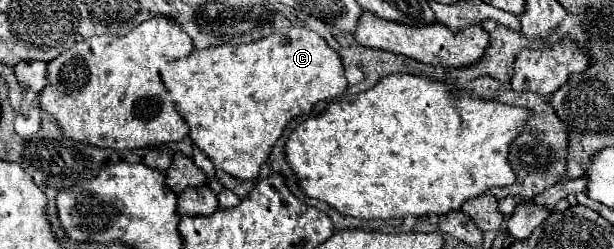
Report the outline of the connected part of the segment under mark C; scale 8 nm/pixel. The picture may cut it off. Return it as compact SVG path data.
M290 26L284 32L270 34L250 44L220 44L194 50L186 58L168 62L160 74L164 86L168 86L170 96L178 104L180 114L190 124L192 142L212 158L218 170L242 180L250 180L260 174L260 168L268 160L272 146L294 118L310 114L318 102L346 92L342 58L320 34L306 26Z

